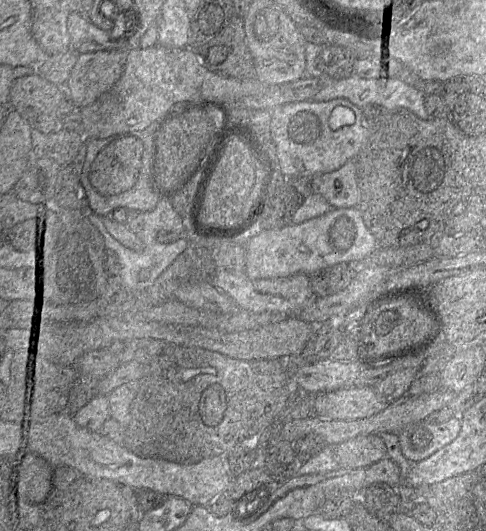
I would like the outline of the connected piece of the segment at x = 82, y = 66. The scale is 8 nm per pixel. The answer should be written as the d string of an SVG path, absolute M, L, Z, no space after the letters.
M103 50L78 54L64 86L77 108L86 107L120 79L129 51Z

